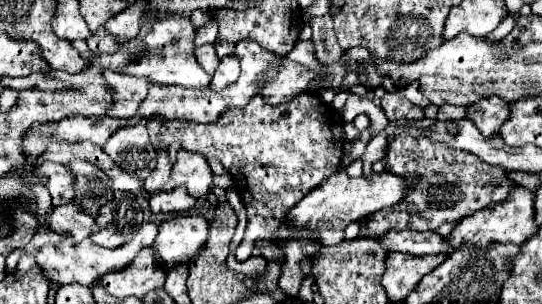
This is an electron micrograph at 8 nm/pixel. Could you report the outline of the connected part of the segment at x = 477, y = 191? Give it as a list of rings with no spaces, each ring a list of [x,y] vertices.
[[[402,91],[386,92],[381,99],[381,107],[390,121],[397,121],[395,141],[389,143],[385,155],[385,169],[403,177],[419,177],[421,181],[401,203],[393,205],[391,209],[381,209],[369,217],[369,229],[375,233],[375,237],[385,235],[389,229],[405,229],[405,225],[415,231],[437,229],[445,221],[463,219],[487,207],[489,203],[507,199],[509,187],[513,183],[507,179],[505,169],[491,167],[473,153],[455,151],[441,143],[431,143],[423,135],[423,129],[403,129],[403,119],[421,119],[423,109],[408,101]]]

